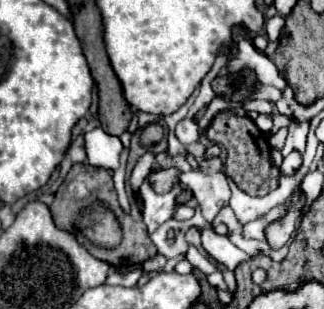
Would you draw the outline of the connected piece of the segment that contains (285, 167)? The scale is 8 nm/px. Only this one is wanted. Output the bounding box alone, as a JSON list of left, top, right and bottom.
[281,151,301,175]

